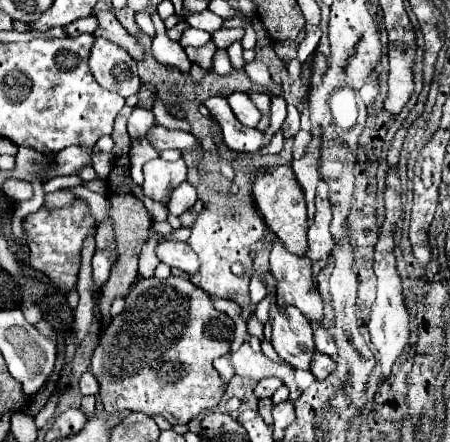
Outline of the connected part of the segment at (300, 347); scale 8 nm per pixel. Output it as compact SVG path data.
M275 300L269 314L273 320L271 342L275 346L275 352L293 368L309 370L313 354L317 354L309 320L293 306L287 308L287 314L283 314Z

